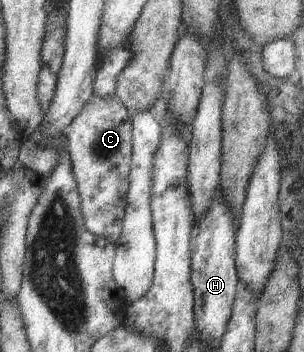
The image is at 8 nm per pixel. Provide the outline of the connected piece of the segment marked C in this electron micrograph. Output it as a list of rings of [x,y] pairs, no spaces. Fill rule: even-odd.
[[[116,96],[105,99],[95,97],[89,101],[81,114],[65,130],[68,137],[66,148],[72,160],[72,169],[76,176],[82,200],[82,211],[88,228],[97,236],[105,237],[114,245],[120,240],[124,232],[125,209],[128,203],[128,190],[130,189],[130,172],[132,167],[132,122],[128,108]]]

